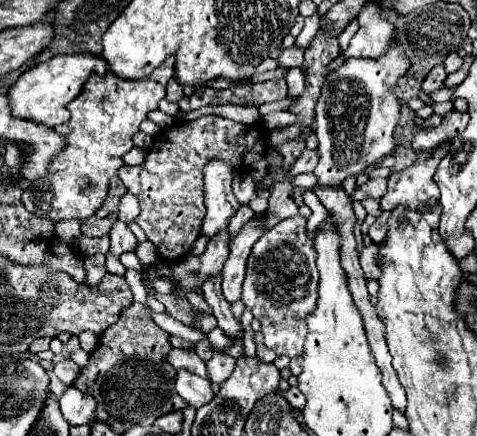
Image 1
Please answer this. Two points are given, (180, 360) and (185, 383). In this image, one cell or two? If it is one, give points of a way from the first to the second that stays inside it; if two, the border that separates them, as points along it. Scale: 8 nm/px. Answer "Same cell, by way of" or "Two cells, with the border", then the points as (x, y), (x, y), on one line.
Two cells, with the border (177, 371), (189, 370), (192, 374), (197, 374), (198, 376), (207, 379)

